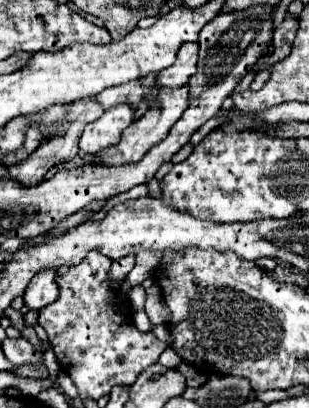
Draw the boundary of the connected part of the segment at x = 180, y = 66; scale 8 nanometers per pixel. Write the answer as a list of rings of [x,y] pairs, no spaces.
[[[198,42],[182,44],[176,62],[158,74],[158,86],[166,88],[184,86],[196,72],[196,62],[198,62]]]

